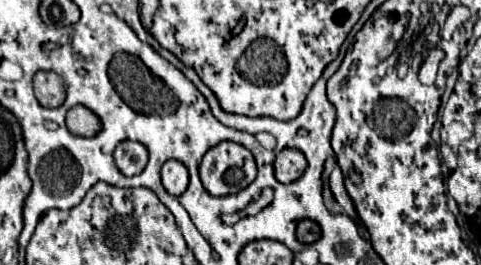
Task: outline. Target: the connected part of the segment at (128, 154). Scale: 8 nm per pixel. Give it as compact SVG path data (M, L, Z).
M125 140L115 148L115 164L125 176L135 176L147 166L147 148L141 142Z

